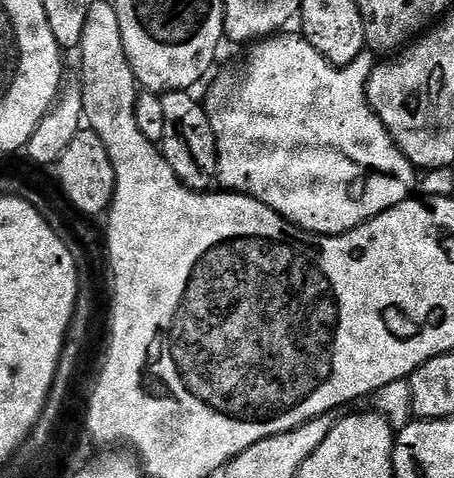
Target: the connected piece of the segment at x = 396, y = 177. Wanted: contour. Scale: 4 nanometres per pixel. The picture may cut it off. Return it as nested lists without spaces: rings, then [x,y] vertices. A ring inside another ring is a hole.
[[[283,33],[281,36],[271,37],[269,40],[261,41],[250,54],[246,67],[239,74],[222,74],[210,86],[210,91],[204,97],[204,105],[212,132],[218,136],[218,180],[217,185],[223,191],[236,194],[247,194],[255,198],[260,204],[272,208],[282,218],[289,220],[293,226],[301,230],[307,230],[313,234],[346,234],[350,230],[363,226],[368,220],[380,216],[380,212],[388,212],[388,208],[396,208],[396,204],[406,201],[416,190],[416,167],[406,159],[404,152],[396,148],[388,128],[376,116],[376,112],[368,104],[366,99],[366,85],[370,79],[370,73],[374,71],[376,58],[373,53],[363,52],[352,60],[347,66],[333,66],[308,40],[297,33]]]

